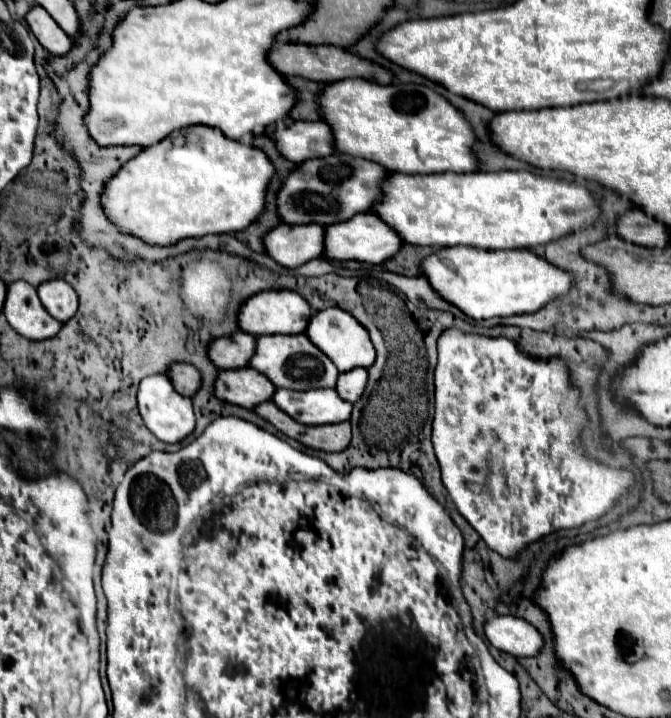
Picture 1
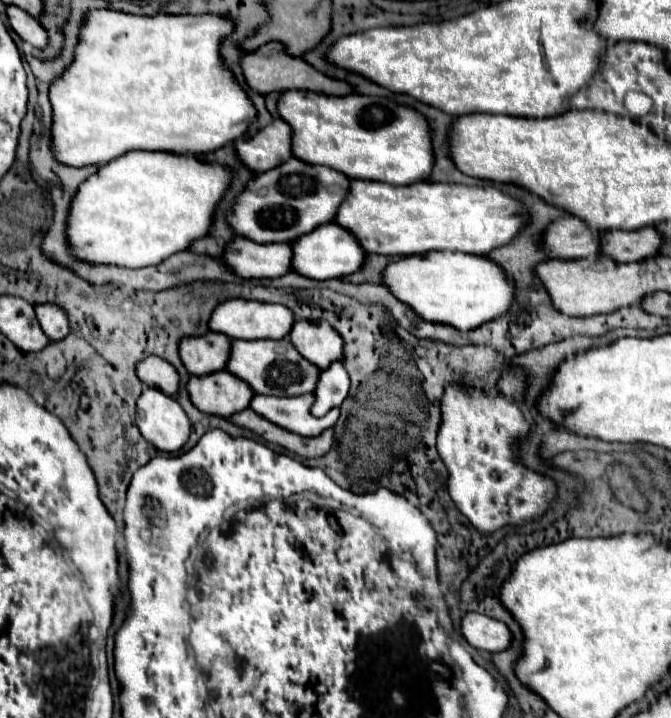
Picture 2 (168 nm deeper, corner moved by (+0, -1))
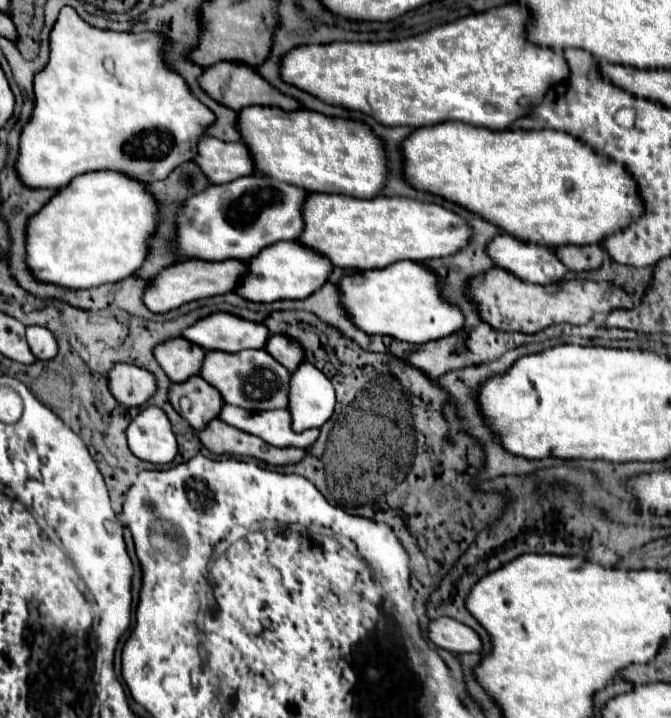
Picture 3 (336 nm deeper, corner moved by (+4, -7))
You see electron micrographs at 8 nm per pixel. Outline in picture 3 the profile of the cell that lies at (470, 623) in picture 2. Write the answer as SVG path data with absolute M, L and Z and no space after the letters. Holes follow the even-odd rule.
M438 617L428 625L428 639L450 653L476 653L482 649L482 641L478 635L462 625L460 621L452 621L450 617Z

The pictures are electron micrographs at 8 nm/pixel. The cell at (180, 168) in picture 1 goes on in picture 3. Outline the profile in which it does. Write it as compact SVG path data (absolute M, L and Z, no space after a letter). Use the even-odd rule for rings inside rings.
M98 171L98 173L84 173L74 177L74 181L70 181L70 185L58 189L54 193L54 197L46 203L44 209L38 211L38 215L34 219L30 219L26 223L26 267L30 269L30 273L40 281L40 283L52 283L52 285L60 285L66 289L90 289L90 287L98 287L104 283L116 283L120 279L126 279L130 275L134 275L138 271L138 267L144 263L148 247L146 241L148 237L154 233L156 227L156 199L146 191L146 185L122 175L122 173L112 173L112 171Z

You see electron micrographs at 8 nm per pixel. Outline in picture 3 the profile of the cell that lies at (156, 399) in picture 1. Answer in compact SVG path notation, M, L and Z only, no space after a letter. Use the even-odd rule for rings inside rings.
M148 407L126 429L130 451L148 463L166 465L176 457L178 443L172 433L166 413L158 407Z

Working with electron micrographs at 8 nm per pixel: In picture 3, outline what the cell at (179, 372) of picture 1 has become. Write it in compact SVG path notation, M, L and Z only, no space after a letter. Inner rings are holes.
M118 363L108 371L106 377L112 397L126 409L142 407L156 391L154 375L136 365Z

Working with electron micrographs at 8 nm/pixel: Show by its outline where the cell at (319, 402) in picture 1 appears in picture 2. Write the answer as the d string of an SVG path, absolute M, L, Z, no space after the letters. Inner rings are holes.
M312 393L298 395L294 399L286 399L286 397L274 399L270 395L254 395L250 409L254 409L268 421L272 421L288 431L294 431L294 433L306 435L306 437L314 437L336 425L340 409L334 407L324 417L314 417L314 415L310 415L312 405L314 405Z

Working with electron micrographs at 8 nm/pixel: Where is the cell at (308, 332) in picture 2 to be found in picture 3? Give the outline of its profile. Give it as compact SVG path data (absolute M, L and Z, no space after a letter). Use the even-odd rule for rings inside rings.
M270 335L270 339L266 341L264 349L286 369L290 369L290 373L302 363L304 359L304 351L300 349L298 343L294 343L292 339L288 341L286 335Z

